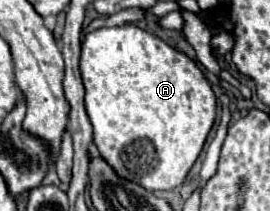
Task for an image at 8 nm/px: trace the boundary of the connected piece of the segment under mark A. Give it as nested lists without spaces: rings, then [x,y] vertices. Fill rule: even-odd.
[[[137,25],[99,27],[81,39],[81,77],[85,85],[85,109],[93,125],[93,141],[101,157],[119,173],[145,187],[165,191],[179,187],[215,123],[217,97],[201,69],[183,53]]]

